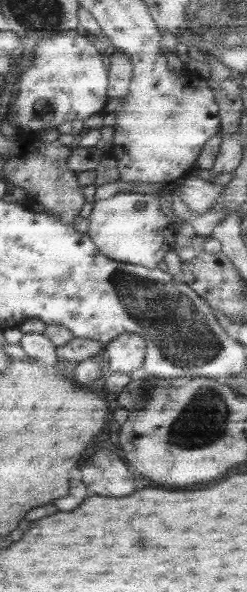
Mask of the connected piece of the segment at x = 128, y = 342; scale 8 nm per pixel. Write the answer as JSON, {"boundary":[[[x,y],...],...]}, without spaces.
{"boundary":[[[124,333],[105,348],[112,371],[130,374],[140,367],[147,367],[147,341],[143,335]]]}

